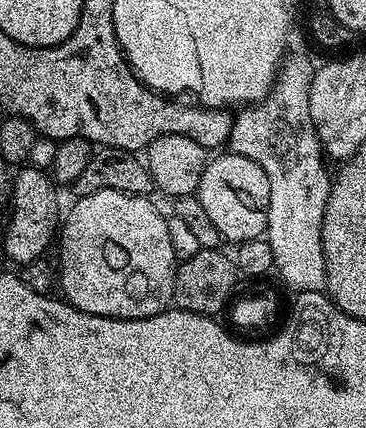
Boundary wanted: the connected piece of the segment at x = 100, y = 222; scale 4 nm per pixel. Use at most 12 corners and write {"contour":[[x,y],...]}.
{"contour":[[112,189],[60,227],[60,291],[84,313],[173,304],[167,216]]}

